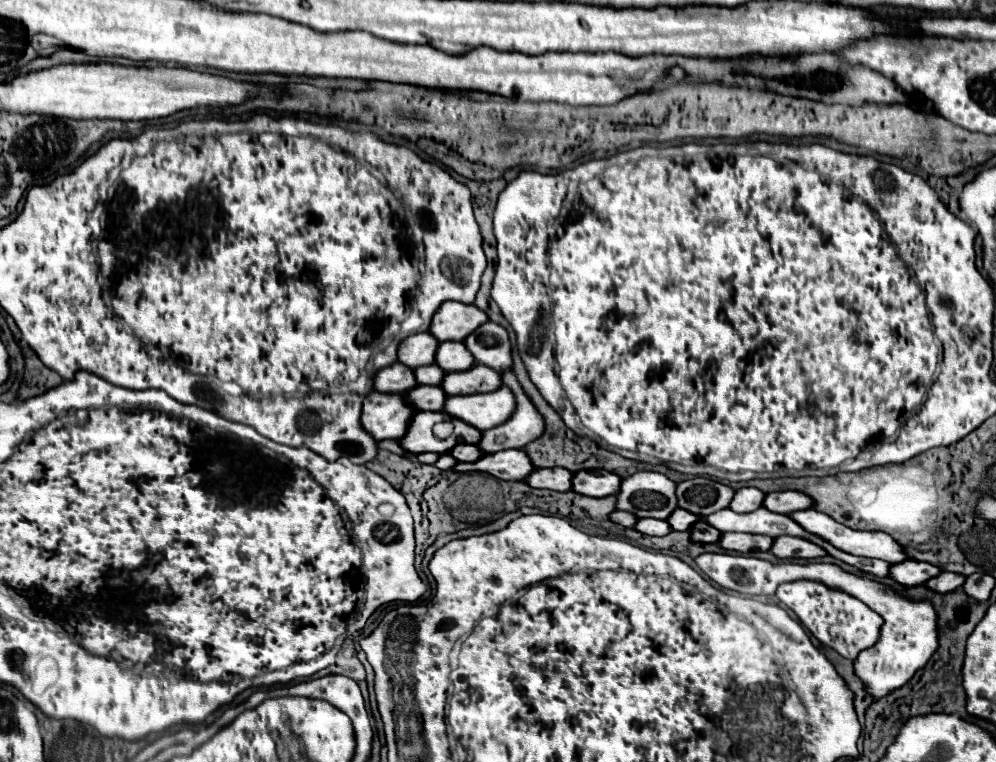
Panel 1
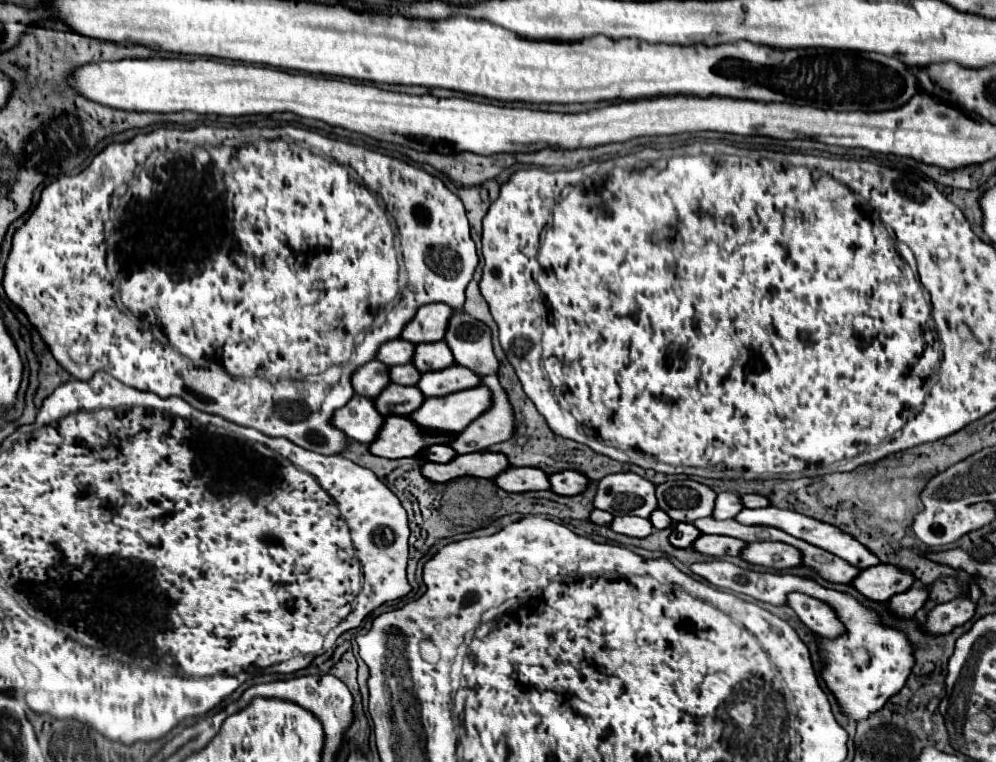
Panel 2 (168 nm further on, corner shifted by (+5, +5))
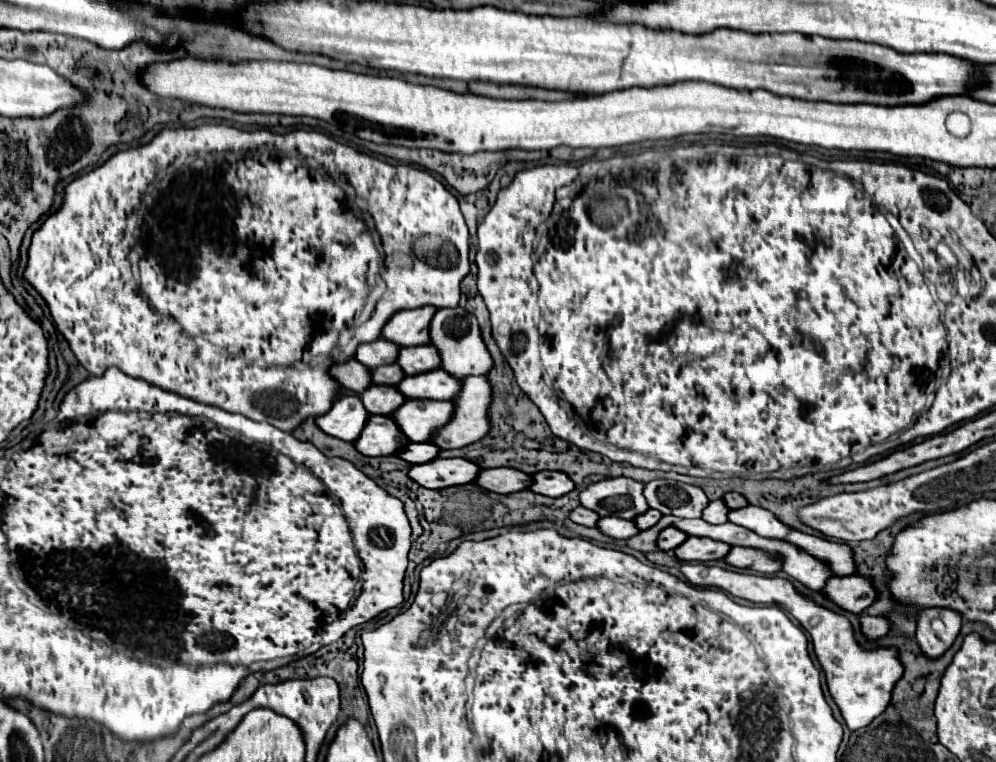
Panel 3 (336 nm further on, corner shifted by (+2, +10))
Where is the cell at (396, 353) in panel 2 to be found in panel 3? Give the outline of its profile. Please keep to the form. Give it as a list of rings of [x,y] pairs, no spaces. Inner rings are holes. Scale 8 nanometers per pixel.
[[[378,338],[374,342],[368,342],[368,344],[360,344],[354,358],[364,364],[366,368],[374,370],[382,364],[394,364],[396,358],[398,358],[398,350],[400,346],[392,344],[392,342],[386,342],[384,338]]]

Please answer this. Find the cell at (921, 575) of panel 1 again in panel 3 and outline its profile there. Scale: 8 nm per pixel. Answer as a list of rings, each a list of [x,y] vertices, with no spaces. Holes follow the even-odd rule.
[[[832,576],[822,588],[822,594],[842,610],[852,614],[860,614],[876,600],[872,582],[862,576],[844,576],[844,578]]]

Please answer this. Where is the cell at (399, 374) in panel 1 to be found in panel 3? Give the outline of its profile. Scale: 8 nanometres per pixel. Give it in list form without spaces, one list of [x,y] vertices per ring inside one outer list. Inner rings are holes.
[[[348,360],[342,364],[334,364],[328,374],[346,390],[352,392],[364,392],[372,382],[370,382],[370,370],[362,366],[358,360]]]

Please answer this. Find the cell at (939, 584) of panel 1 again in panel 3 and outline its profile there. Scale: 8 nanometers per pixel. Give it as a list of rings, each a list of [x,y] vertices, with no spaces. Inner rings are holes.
[[[862,614],[860,616],[860,626],[862,626],[862,634],[872,642],[880,640],[882,636],[888,634],[888,620],[886,618],[876,618],[876,616]]]

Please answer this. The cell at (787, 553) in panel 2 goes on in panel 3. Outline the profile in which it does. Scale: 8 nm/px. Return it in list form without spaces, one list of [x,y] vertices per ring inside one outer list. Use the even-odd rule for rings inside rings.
[[[732,546],[730,552],[724,558],[726,564],[734,568],[750,568],[760,574],[774,574],[782,568],[782,562],[778,558],[772,558],[770,554],[754,548],[742,548],[742,546]]]

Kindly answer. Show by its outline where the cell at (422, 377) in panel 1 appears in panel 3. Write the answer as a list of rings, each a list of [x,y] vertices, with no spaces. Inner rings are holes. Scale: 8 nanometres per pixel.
[[[378,366],[372,370],[372,384],[384,384],[384,386],[396,386],[404,378],[404,372],[396,366]]]

